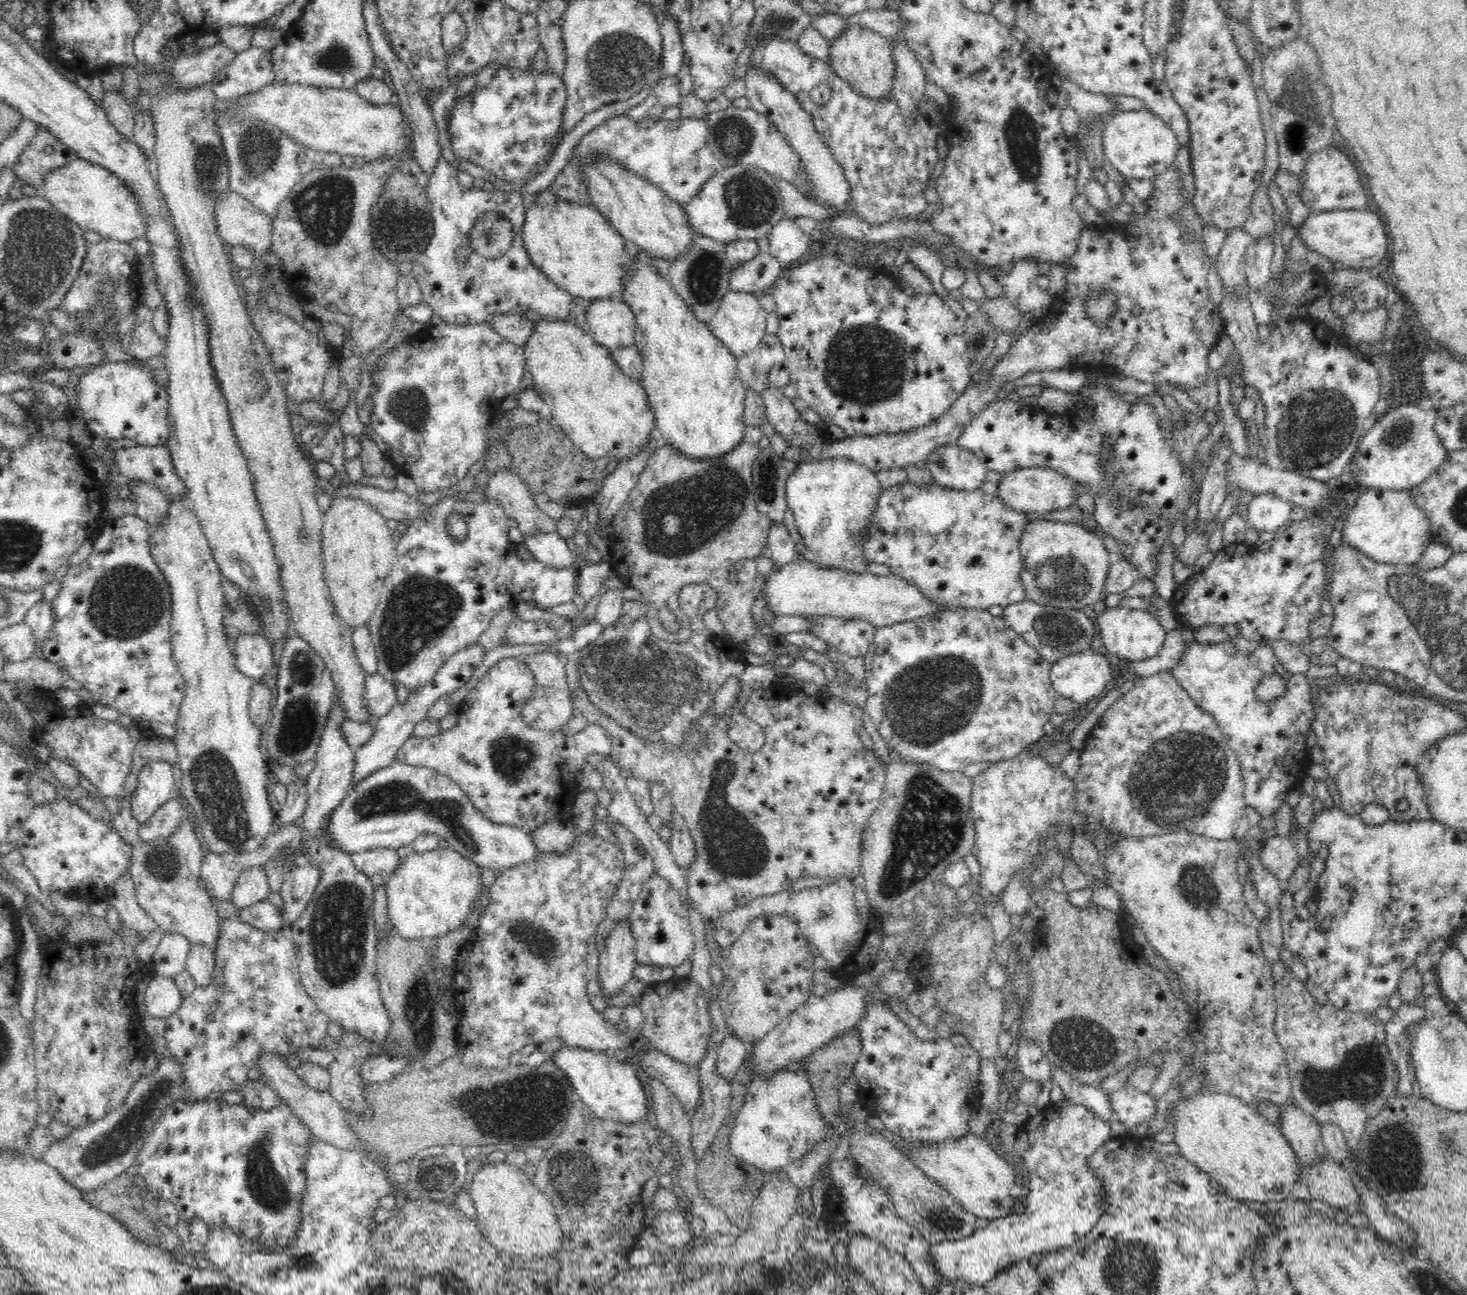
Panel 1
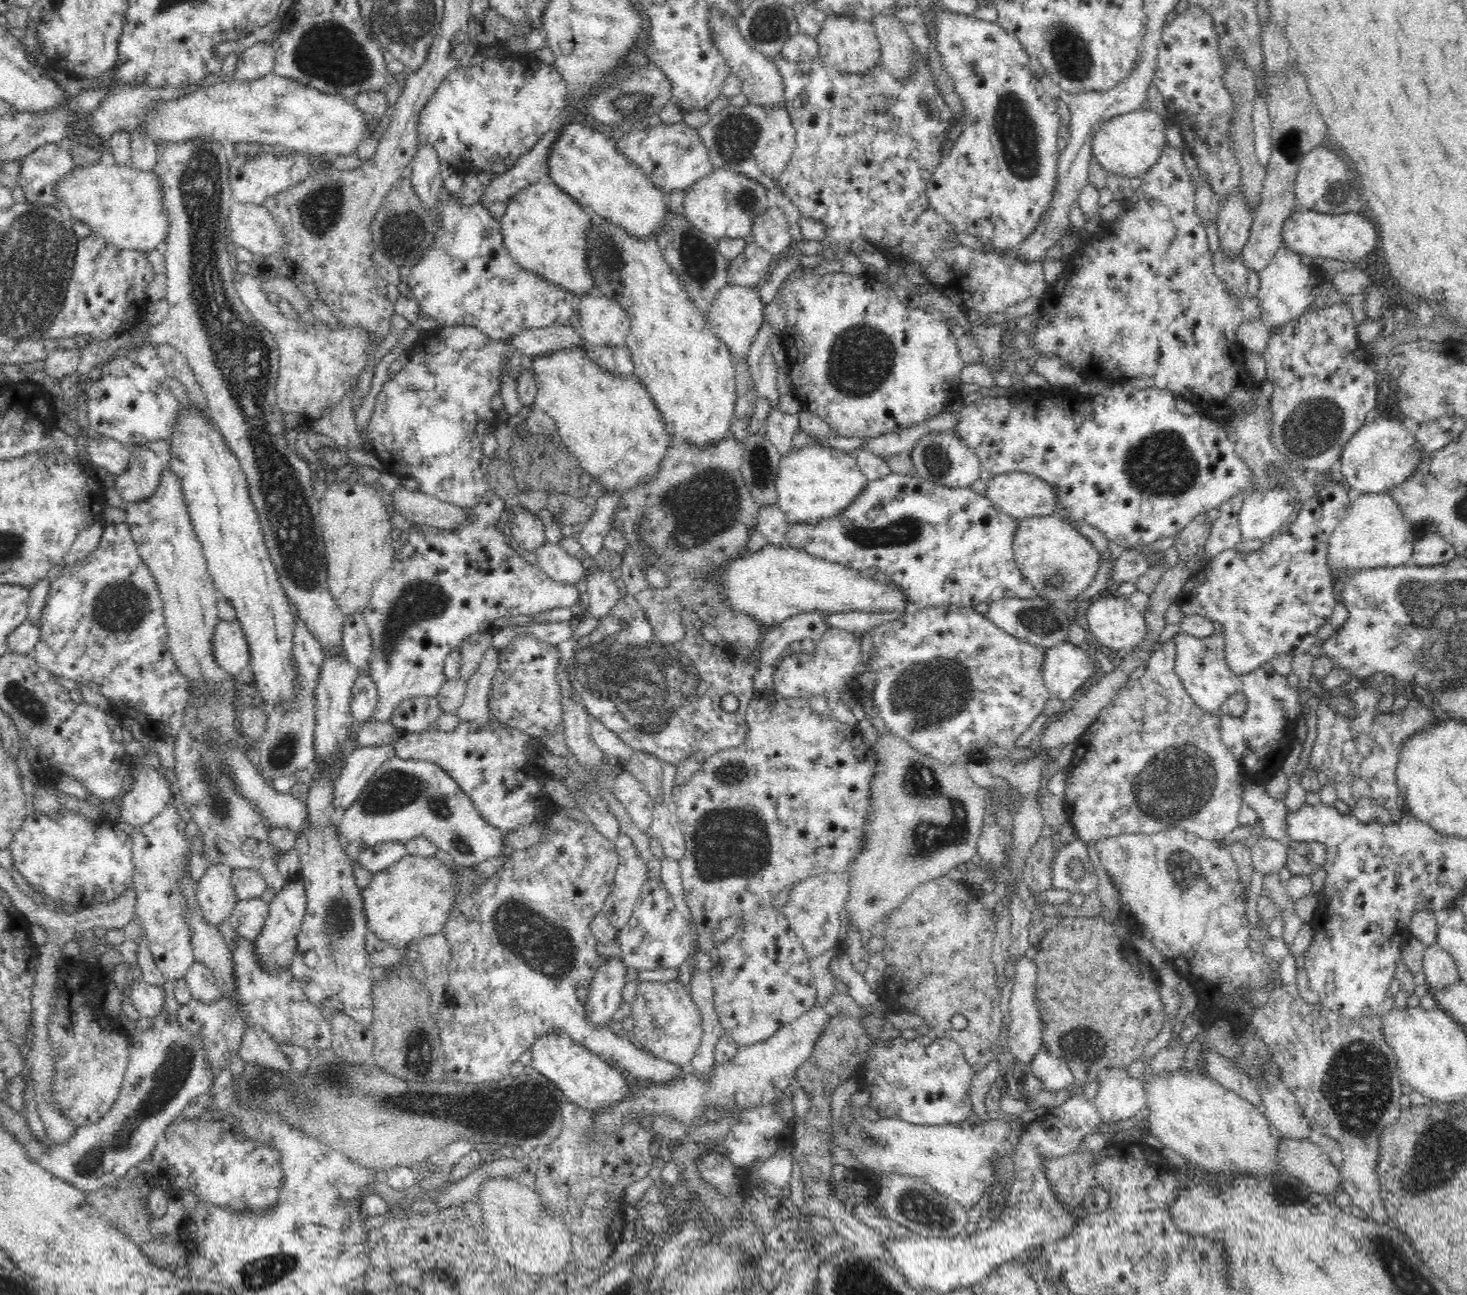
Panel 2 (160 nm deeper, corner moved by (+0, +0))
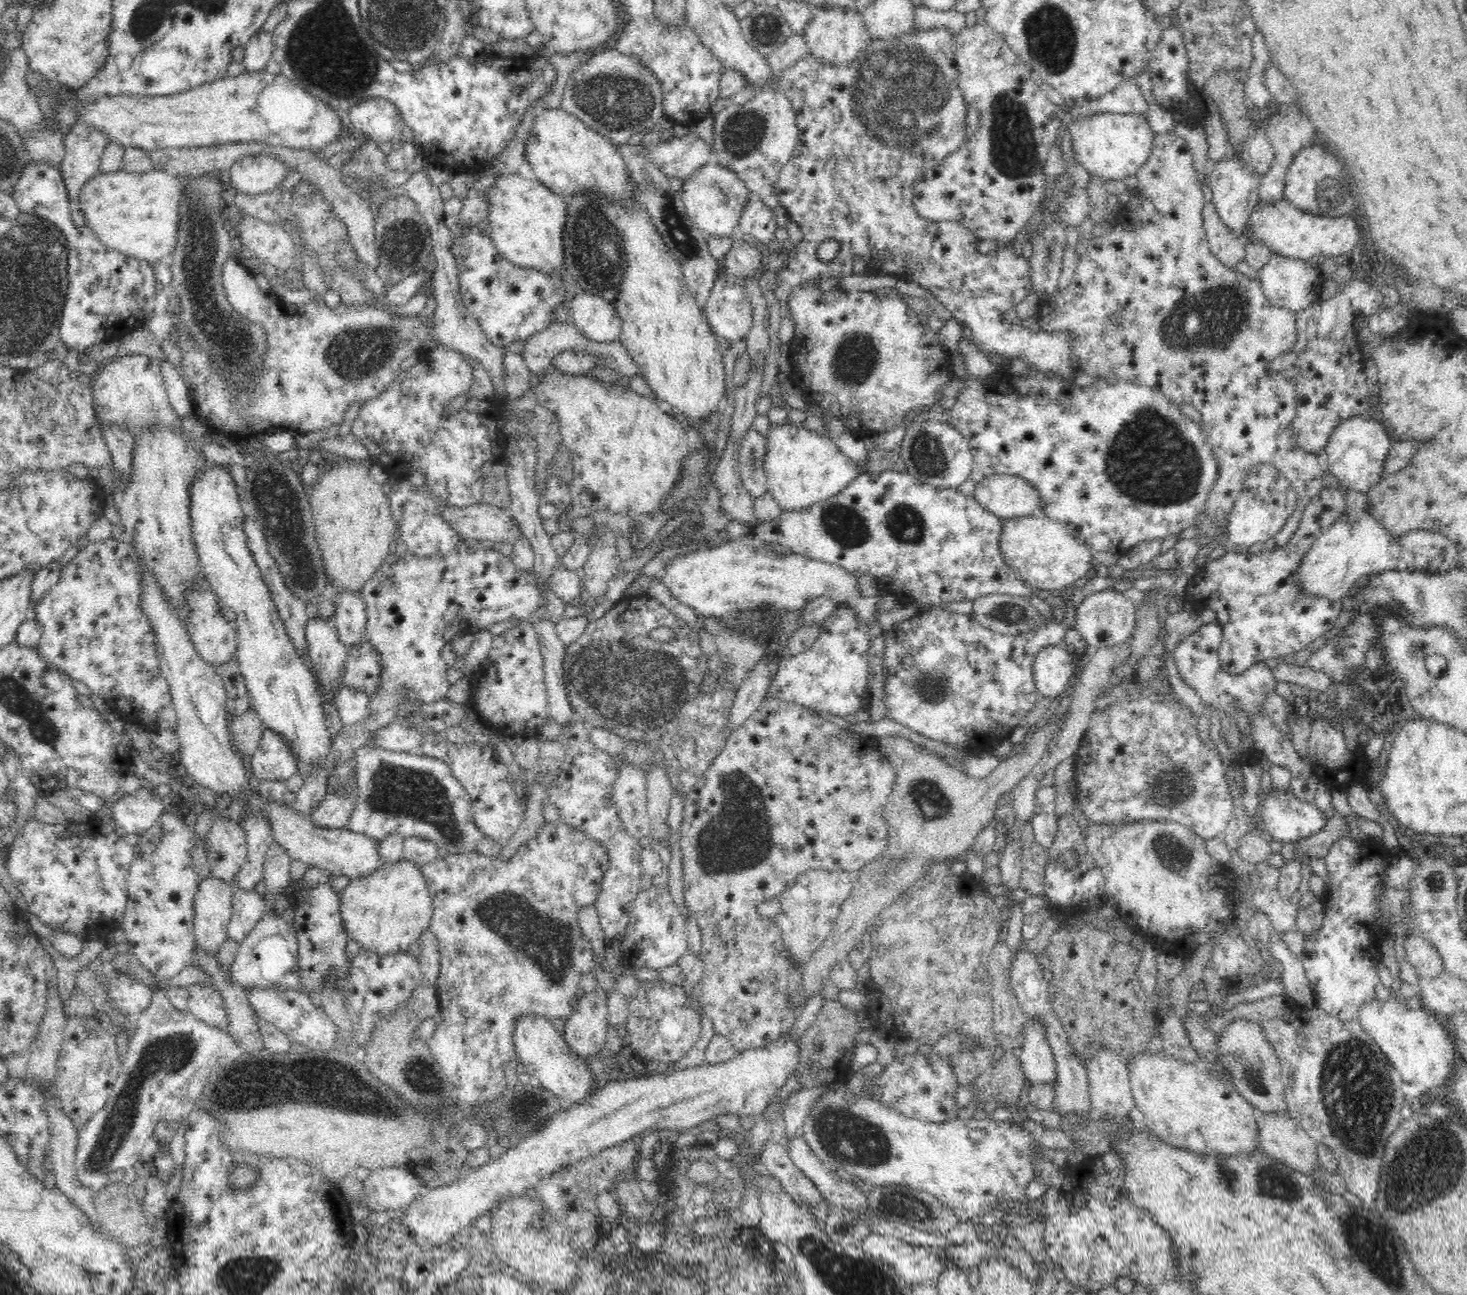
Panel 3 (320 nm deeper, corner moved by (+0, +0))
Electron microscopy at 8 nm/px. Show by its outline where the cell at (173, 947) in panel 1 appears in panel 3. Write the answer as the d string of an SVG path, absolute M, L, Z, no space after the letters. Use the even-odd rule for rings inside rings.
M166 813L156 821L154 826L151 826L148 830L141 832L139 835L139 840L137 845L133 847L134 849L134 860L132 862L132 866L128 872L127 876L127 893L128 893L128 903L126 905L125 914L123 917L123 923L121 924L121 928L126 933L125 943L130 946L128 951L128 955L130 957L136 958L139 962L154 975L159 981L165 982L166 980L173 978L178 975L178 972L182 972L186 966L190 966L194 964L194 956L193 952L196 949L196 938L194 937L195 927L195 909L194 902L196 892L198 892L198 884L200 884L201 880L198 878L196 871L194 869L194 848L197 845L196 834L195 831L190 828L190 826L186 825L181 818L181 813Z

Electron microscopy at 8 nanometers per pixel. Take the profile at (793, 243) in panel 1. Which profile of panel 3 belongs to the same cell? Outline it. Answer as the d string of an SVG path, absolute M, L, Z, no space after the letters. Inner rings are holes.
M750 192L748 200L744 202L742 218L739 220L738 234L750 234L756 238L758 246L766 246L774 237L774 231L779 227L773 210L763 203L763 200Z

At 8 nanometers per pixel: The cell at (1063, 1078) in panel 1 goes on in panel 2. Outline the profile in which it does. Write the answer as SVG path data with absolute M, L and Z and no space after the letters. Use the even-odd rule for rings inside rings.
M1044 1043L1026 1070L1032 1071L1032 1074L1041 1081L1042 1088L1053 1093L1064 1088L1071 1090L1076 1086L1066 1061L1053 1056Z

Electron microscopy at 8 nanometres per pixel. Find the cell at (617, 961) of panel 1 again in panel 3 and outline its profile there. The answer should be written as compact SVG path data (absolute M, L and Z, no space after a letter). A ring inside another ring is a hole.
M599 987L594 992L585 993L574 1009L565 1021L564 1041L581 1060L590 1055L598 1057L605 1050L606 1034L612 1027L608 1023L606 993Z

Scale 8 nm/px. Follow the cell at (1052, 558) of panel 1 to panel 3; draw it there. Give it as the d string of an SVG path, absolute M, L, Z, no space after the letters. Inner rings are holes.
M1037 513L1027 517L1003 519L1003 525L999 547L1006 565L1015 579L1025 581L1040 593L1064 593L1068 587L1079 584L1092 574L1095 561L1091 548L1081 538L1074 536L1066 524Z

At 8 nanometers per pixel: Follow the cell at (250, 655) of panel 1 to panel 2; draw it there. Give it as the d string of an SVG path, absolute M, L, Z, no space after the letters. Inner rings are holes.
M236 618L233 621L221 620L211 641L215 660L226 674L241 677L248 673L251 659L249 644Z

